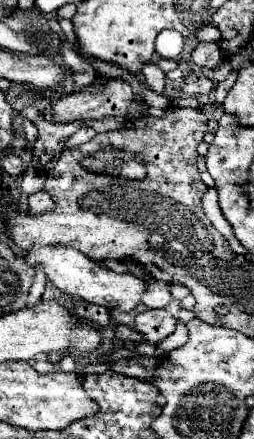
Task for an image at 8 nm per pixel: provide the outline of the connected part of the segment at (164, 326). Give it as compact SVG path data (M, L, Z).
M160 308L160 310L144 310L136 316L136 330L150 342L158 344L162 342L168 334L172 334L176 328L176 318Z

